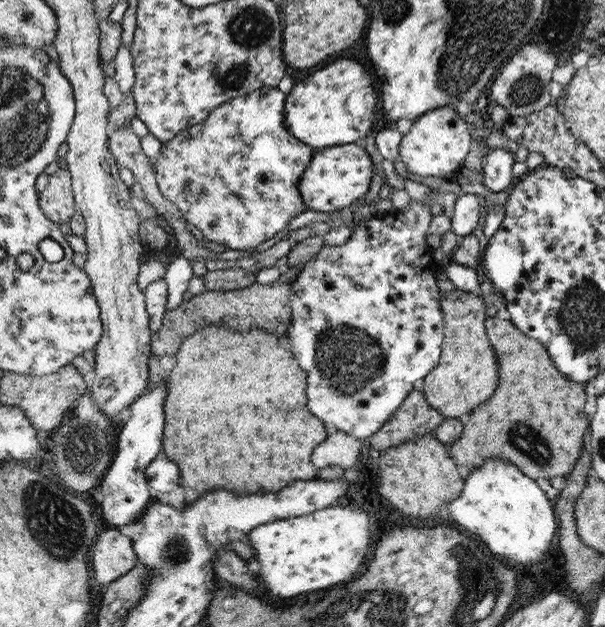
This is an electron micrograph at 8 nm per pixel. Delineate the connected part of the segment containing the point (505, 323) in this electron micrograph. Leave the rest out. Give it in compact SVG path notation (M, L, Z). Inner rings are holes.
M488 316L487 320L492 345L496 345L500 387L495 389L496 397L488 405L479 405L470 413L462 435L448 445L451 457L467 473L475 471L487 459L501 457L536 480L550 481L568 475L580 457L582 437L588 429L588 417L584 413L585 384L566 379L552 363L548 350L537 339L516 329L509 319ZM554 407L558 407L558 417L552 411ZM548 443L554 453L548 453Z

